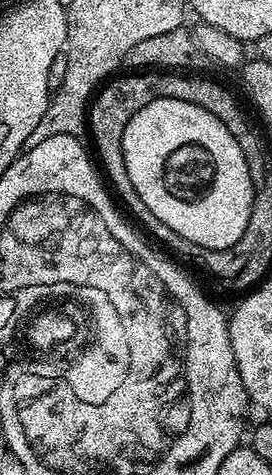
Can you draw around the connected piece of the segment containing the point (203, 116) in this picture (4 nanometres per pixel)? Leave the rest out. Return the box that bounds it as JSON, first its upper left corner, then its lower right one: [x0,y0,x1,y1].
[123,96,253,250]

